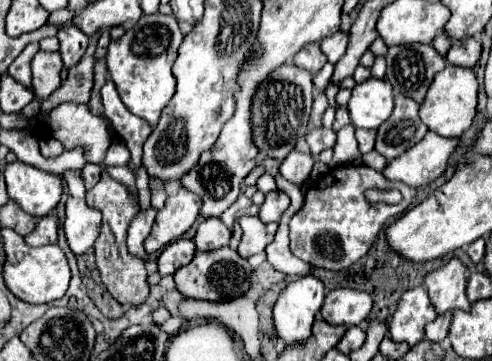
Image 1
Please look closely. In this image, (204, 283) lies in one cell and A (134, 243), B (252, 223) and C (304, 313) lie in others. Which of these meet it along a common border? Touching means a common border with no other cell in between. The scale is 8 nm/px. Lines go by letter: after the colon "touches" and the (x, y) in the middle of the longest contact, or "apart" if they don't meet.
A: apart
B: touches (240, 255)
C: apart

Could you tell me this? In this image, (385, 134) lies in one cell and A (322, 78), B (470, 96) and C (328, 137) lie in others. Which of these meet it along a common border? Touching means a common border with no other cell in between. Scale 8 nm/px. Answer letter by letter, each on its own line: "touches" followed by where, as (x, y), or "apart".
A: apart
B: touches (421, 118)
C: apart

